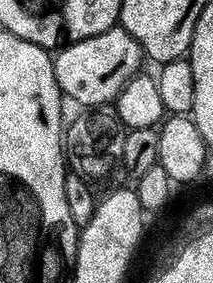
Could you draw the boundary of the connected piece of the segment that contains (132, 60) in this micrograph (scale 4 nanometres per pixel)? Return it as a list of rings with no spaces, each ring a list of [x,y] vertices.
[[[117,25],[98,33],[94,37],[86,37],[82,41],[59,48],[55,52],[52,68],[56,74],[56,84],[67,98],[69,95],[74,102],[80,103],[76,105],[81,108],[100,109],[111,104],[124,86],[137,75],[141,70],[140,59],[142,60],[142,52],[138,41],[134,41],[134,37],[130,37],[130,33],[126,33],[123,27]]]

